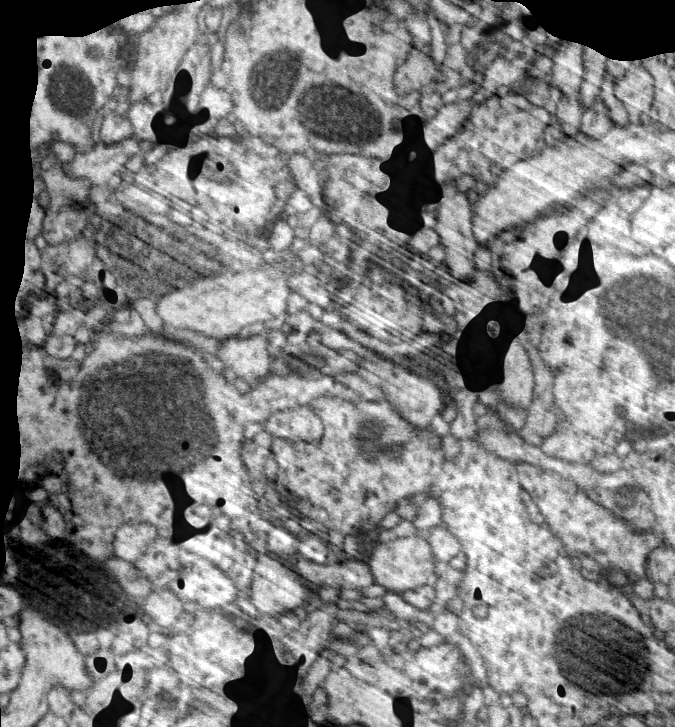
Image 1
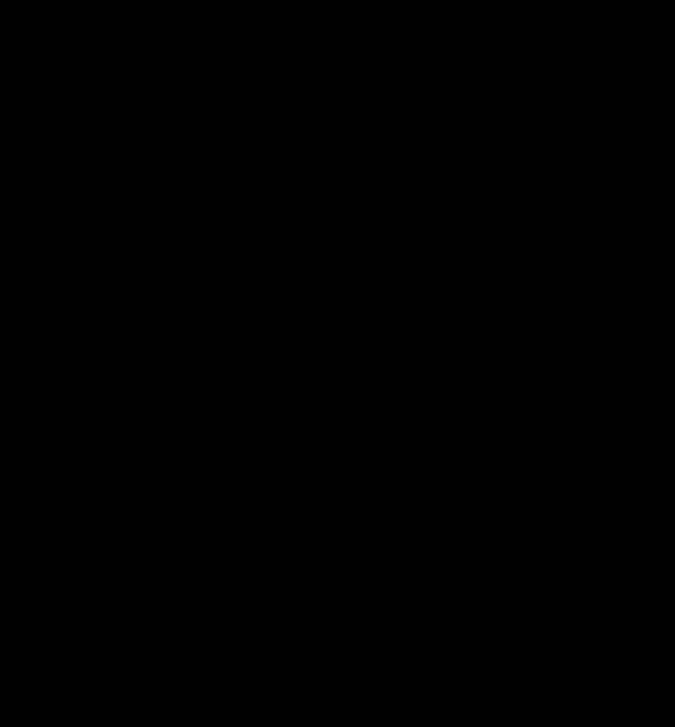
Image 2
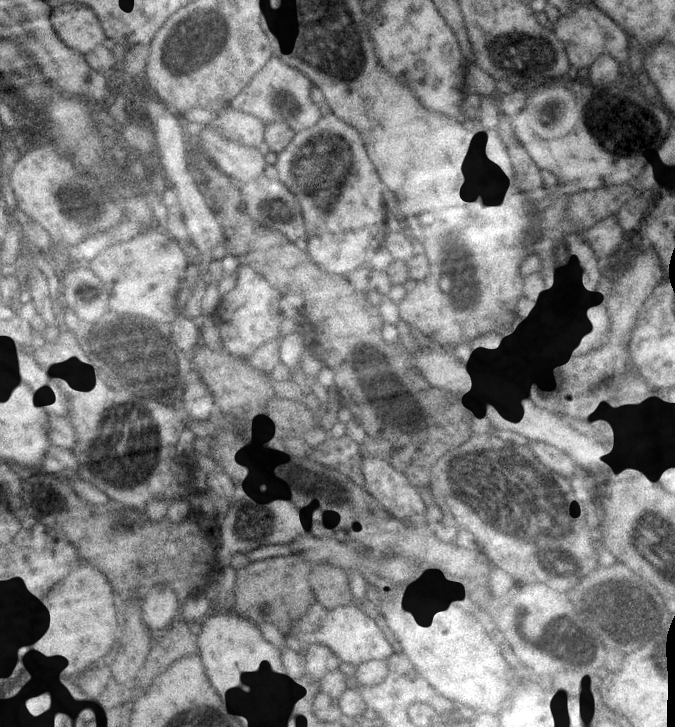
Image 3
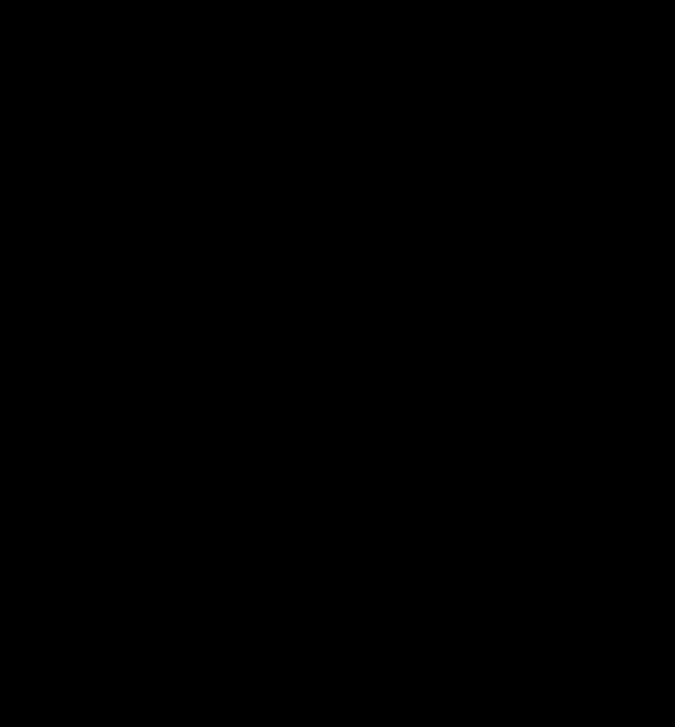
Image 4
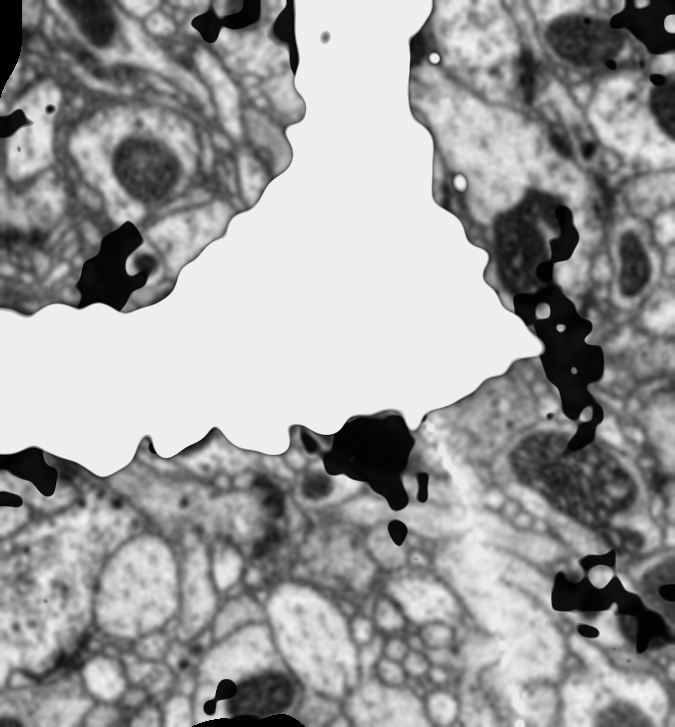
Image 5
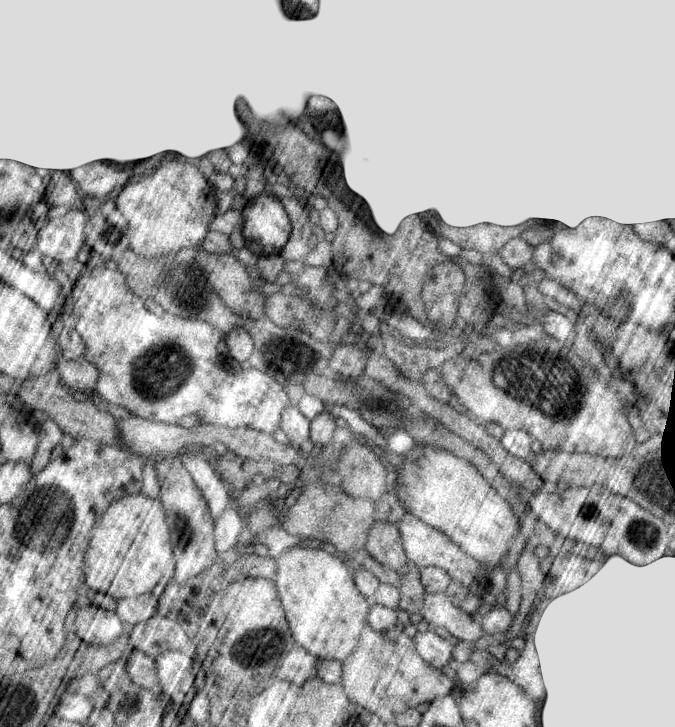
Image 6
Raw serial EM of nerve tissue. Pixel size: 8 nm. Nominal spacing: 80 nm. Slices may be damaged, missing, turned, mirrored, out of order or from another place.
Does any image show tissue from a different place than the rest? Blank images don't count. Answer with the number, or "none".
1

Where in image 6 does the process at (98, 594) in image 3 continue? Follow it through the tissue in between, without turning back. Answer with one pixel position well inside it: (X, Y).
(130, 552)

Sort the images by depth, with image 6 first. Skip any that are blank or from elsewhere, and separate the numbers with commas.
6, 5, 3

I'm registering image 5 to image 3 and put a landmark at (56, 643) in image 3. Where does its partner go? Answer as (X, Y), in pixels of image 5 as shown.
(121, 610)

